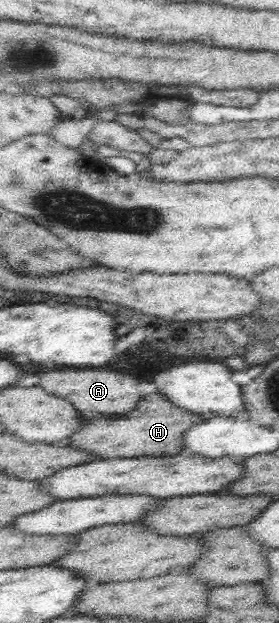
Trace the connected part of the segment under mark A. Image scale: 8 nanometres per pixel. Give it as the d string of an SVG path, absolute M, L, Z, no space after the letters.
M65 369L65 371L47 371L39 373L39 387L45 391L65 397L73 403L73 407L83 413L85 417L95 417L99 415L124 415L137 407L139 401L139 391L137 391L137 381L129 375L119 375L113 371L105 369Z

